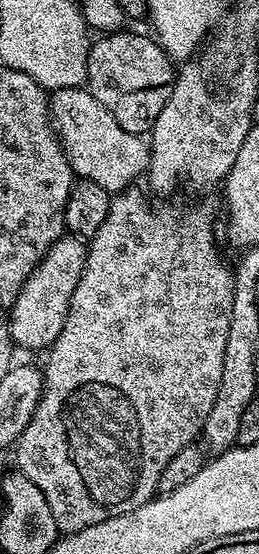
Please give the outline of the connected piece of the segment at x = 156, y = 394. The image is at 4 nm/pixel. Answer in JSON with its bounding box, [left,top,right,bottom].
[16,186,234,533]

